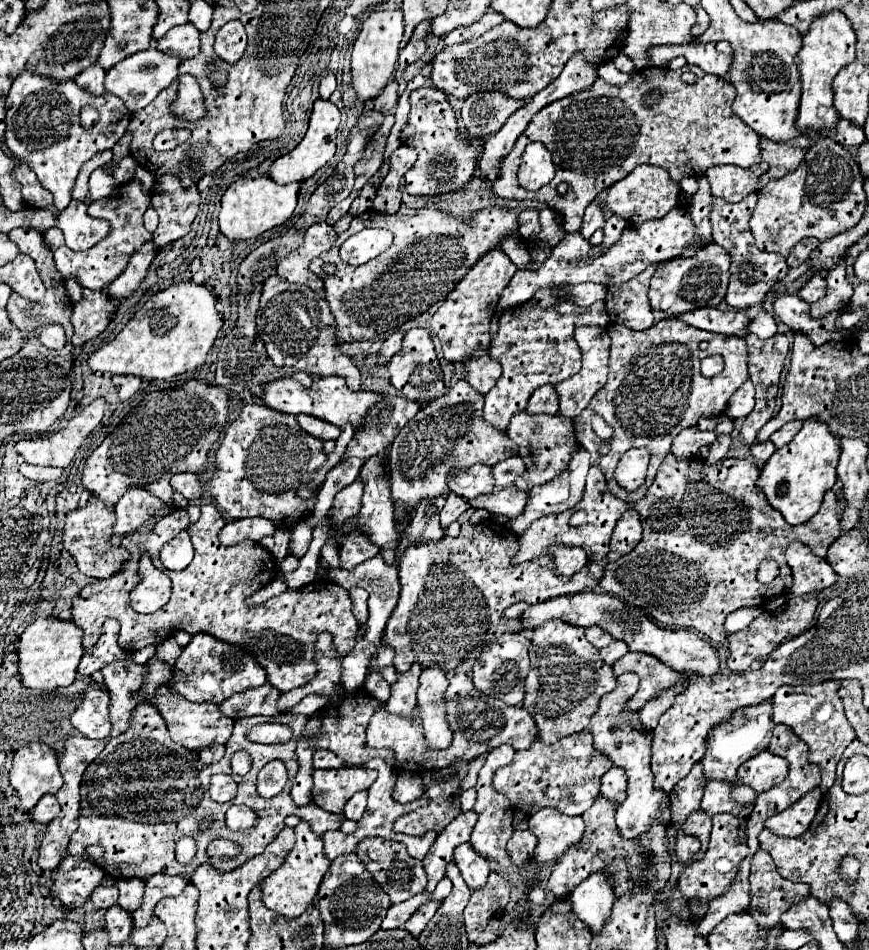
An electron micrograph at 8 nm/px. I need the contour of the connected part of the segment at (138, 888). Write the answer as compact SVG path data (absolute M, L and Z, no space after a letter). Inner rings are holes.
M119 879L117 887L119 887L117 903L125 911L137 911L141 907L141 901L143 901L145 883L141 879Z

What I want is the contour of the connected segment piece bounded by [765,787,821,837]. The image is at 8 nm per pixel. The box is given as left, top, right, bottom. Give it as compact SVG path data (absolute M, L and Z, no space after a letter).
M819 787L811 789L809 793L805 793L805 797L795 801L783 813L771 815L765 821L765 827L783 837L799 837L801 833L805 833L811 819L815 817L819 801L821 801L821 789Z

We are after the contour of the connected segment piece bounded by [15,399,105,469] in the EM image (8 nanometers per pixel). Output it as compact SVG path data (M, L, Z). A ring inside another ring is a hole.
M95 399L87 405L77 417L73 417L61 431L51 433L45 439L19 441L15 449L31 465L51 465L51 467L69 467L77 449L83 445L85 437L95 429L103 419L105 401Z

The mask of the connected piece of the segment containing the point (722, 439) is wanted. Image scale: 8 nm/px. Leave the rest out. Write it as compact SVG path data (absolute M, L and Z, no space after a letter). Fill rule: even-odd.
M719 435L711 445L709 445L709 457L707 463L717 463L719 459L725 457L725 453L731 447L731 435Z

